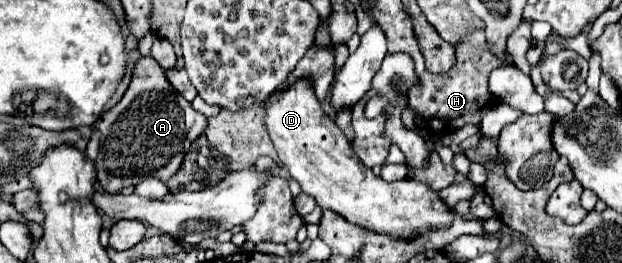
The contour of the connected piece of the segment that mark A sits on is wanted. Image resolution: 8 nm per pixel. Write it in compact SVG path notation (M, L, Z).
M141 57L135 63L133 77L131 77L129 89L125 91L123 99L115 107L111 107L95 123L95 127L101 131L101 147L99 147L99 157L97 157L99 183L101 183L103 191L119 193L123 187L137 185L147 175L155 175L161 181L167 181L169 177L173 177L179 171L191 143L205 133L207 117L201 115L199 111L195 111L193 105L179 91L175 91L171 87L171 83L165 77L165 71L157 65L157 61L153 57Z

